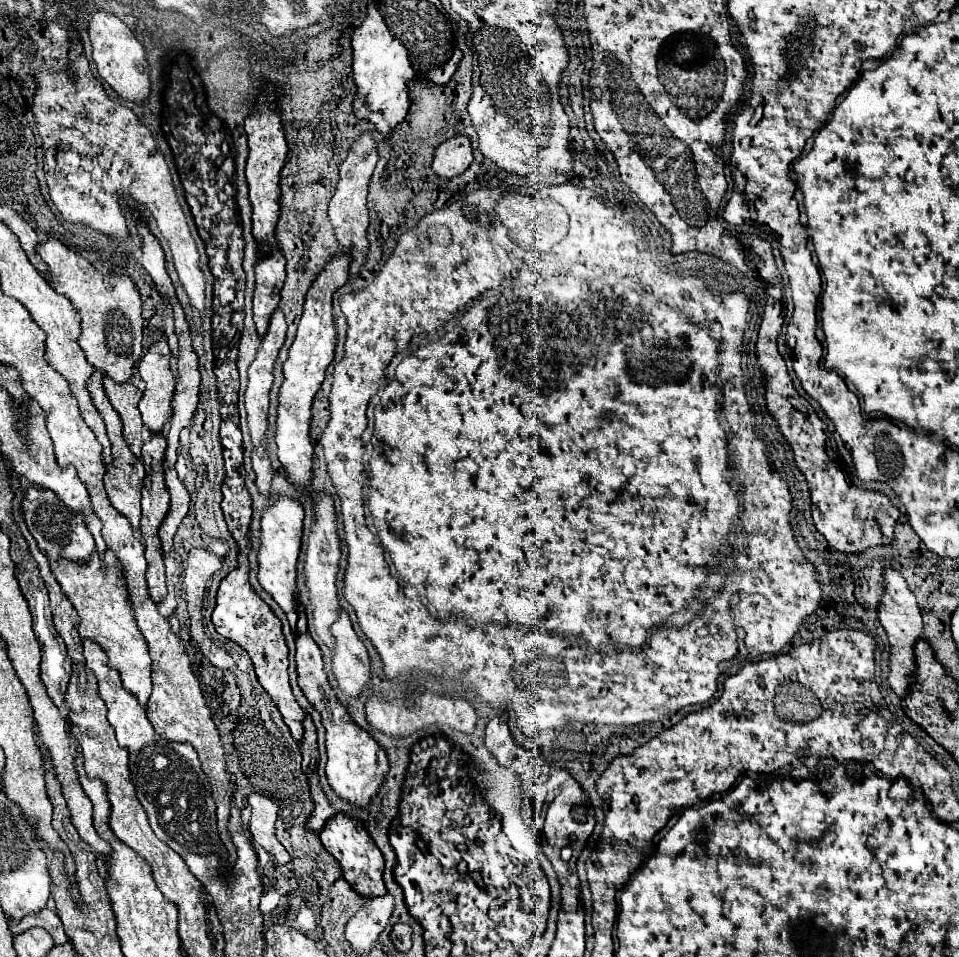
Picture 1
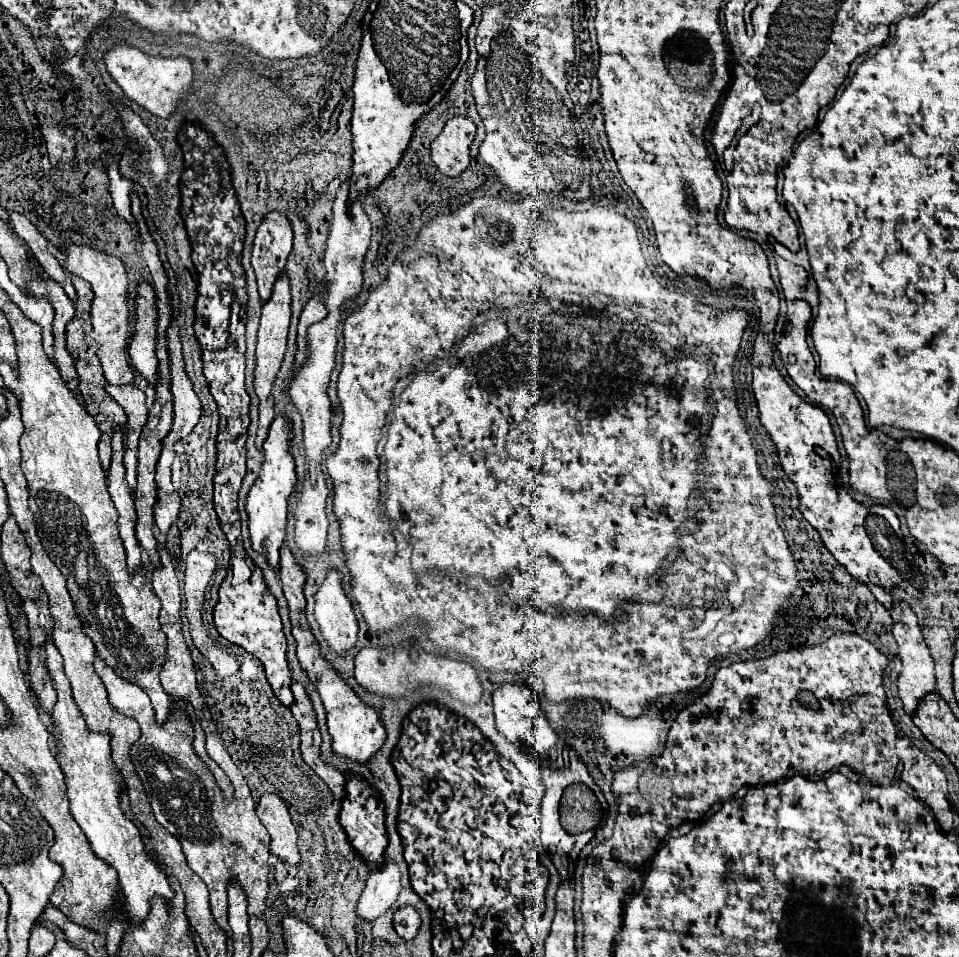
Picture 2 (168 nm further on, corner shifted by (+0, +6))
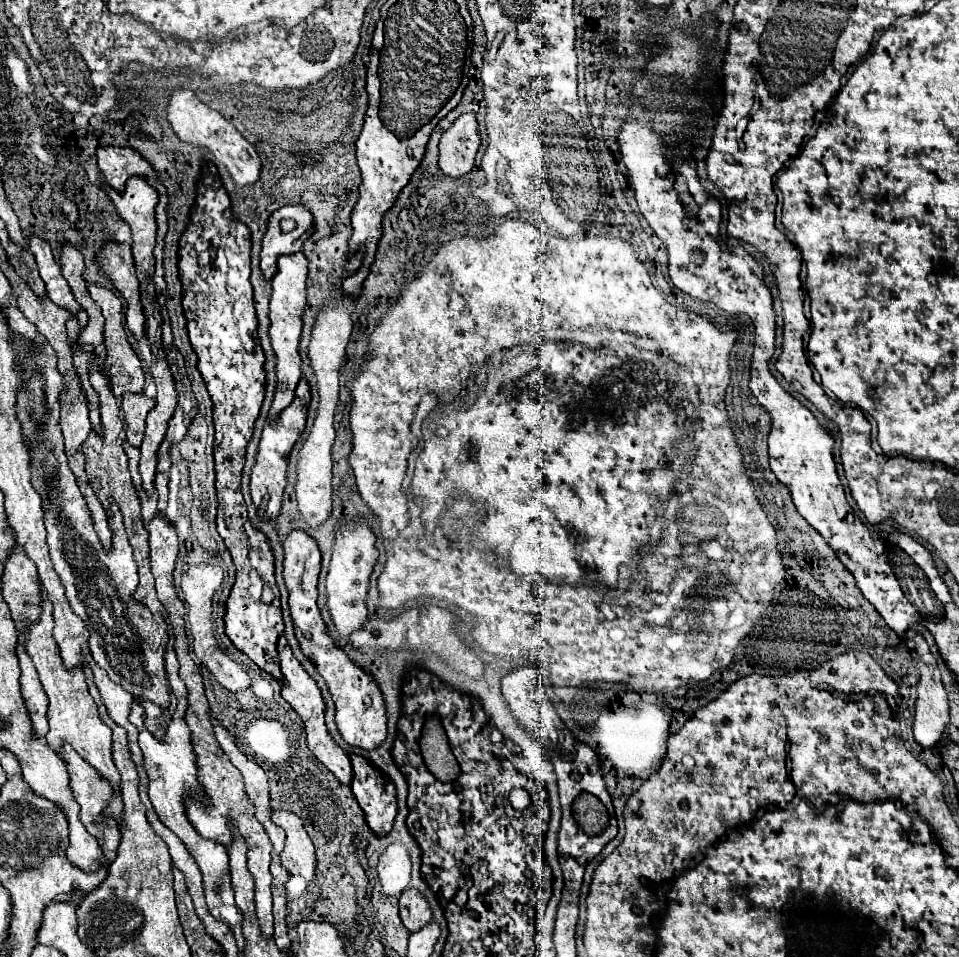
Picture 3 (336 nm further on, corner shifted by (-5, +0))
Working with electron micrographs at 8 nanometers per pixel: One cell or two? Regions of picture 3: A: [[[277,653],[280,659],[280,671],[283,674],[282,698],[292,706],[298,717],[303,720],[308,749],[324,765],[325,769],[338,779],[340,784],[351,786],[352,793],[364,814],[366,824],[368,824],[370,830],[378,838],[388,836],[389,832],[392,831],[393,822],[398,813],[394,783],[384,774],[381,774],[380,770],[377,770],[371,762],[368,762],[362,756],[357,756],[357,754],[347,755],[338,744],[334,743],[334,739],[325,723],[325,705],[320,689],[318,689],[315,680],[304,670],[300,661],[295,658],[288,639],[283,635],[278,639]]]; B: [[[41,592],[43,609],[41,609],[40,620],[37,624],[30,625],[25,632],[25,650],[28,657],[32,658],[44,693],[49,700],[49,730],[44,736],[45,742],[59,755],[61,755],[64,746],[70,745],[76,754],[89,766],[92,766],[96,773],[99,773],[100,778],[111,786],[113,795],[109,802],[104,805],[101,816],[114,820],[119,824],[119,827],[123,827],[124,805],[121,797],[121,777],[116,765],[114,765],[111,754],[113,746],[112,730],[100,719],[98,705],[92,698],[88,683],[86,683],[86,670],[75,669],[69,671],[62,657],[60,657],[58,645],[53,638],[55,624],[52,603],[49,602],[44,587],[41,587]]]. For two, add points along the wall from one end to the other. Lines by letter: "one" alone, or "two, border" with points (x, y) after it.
A: two, border (349, 755), (352, 770), (351, 785)
B: one

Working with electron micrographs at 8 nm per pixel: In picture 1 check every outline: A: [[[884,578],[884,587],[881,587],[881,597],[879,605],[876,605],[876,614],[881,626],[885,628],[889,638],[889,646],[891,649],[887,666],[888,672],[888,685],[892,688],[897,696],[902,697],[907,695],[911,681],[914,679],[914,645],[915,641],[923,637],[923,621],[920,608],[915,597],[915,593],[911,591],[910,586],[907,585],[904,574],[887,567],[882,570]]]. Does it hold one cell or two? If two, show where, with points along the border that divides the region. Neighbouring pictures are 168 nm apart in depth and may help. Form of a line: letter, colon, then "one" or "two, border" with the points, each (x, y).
A: one

